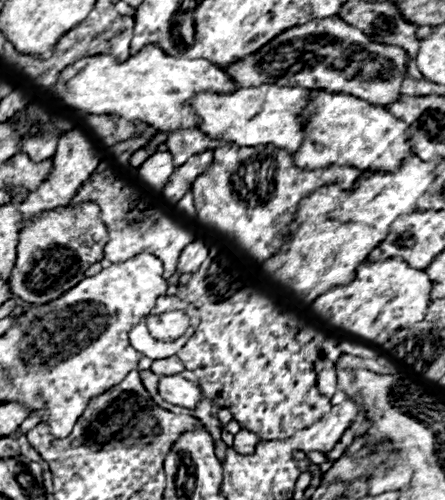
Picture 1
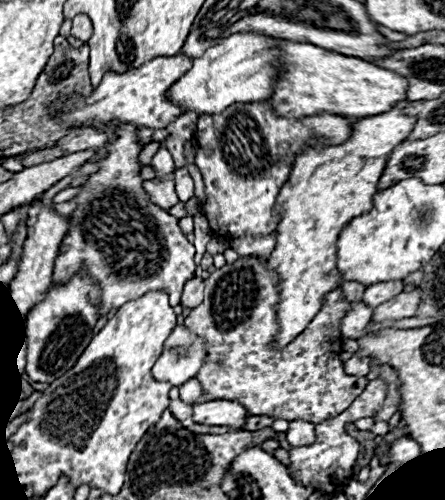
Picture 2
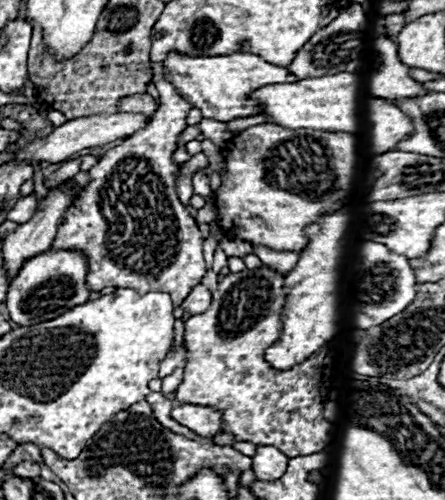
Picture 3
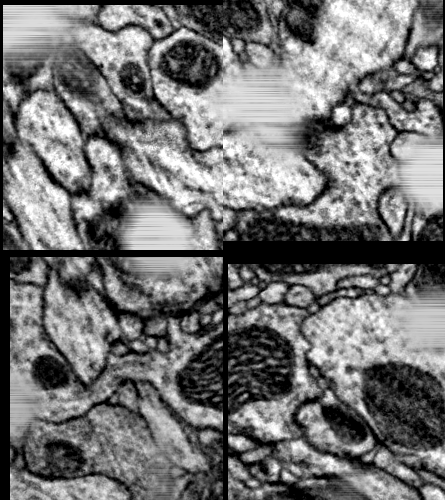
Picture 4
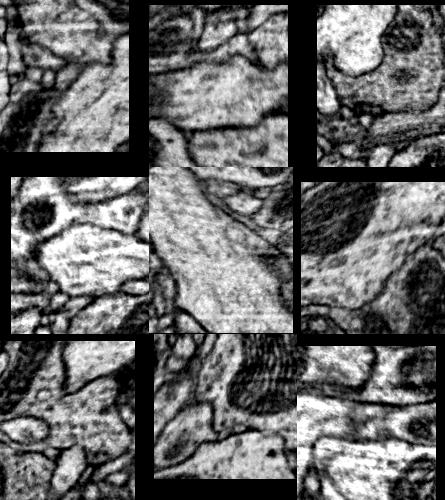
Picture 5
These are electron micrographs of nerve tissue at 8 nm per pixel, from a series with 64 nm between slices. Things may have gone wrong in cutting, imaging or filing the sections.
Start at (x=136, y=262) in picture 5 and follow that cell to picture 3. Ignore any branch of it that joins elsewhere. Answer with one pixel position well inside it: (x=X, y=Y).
(x=218, y=85)

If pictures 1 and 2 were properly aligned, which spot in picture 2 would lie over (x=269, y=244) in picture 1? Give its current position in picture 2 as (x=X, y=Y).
(x=282, y=199)

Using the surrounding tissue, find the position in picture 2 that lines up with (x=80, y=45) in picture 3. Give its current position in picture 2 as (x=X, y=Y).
(x=22, y=107)

